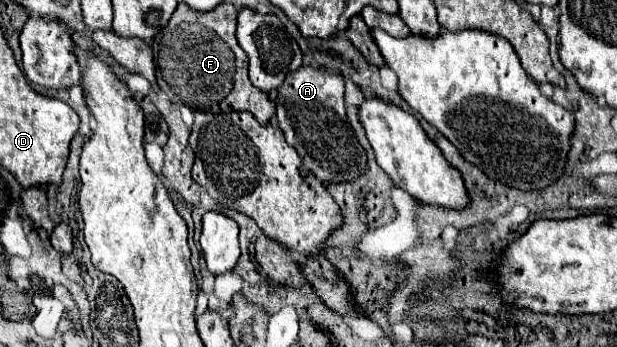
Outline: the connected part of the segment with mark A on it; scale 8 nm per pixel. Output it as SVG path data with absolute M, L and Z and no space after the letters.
M300 67L276 91L276 119L288 145L302 157L304 177L314 175L322 185L352 183L368 171L366 151L358 143L344 109L344 77L320 67Z

